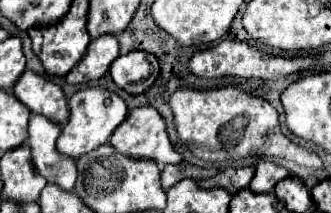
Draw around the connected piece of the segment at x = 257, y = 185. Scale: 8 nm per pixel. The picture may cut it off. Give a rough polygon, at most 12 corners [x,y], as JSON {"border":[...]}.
{"border":[[262,160],[250,182],[250,190],[270,194],[290,176],[284,166]]}

